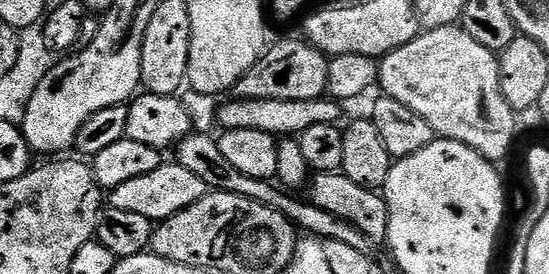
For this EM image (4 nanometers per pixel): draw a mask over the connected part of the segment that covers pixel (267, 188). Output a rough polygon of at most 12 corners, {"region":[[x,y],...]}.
{"region":[[214,135],[176,143],[176,165],[206,187],[283,212],[298,231],[367,255],[374,239],[312,200],[243,176]]}

